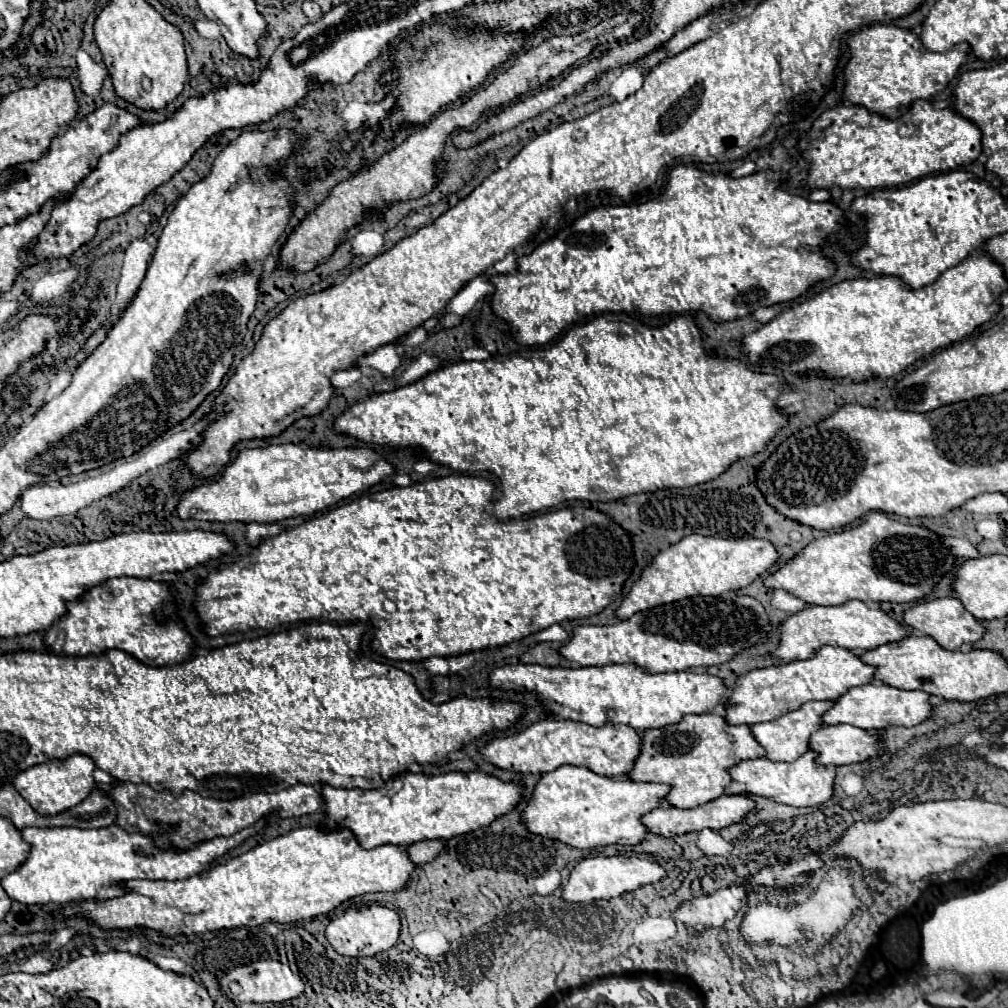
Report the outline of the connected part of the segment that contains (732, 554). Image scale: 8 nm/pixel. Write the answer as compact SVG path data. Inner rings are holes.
M690 535L660 551L640 573L638 581L616 609L618 619L628 619L638 611L646 611L664 603L674 603L696 595L722 595L750 585L766 573L778 559L772 543L764 539L720 539Z

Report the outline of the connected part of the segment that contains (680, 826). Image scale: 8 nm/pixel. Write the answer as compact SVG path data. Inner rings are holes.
M722 795L710 803L704 803L700 807L694 807L694 809L676 809L676 807L670 807L670 805L660 805L656 809L652 809L650 813L642 815L642 825L646 825L646 829L654 835L660 835L660 837L676 837L676 835L684 835L684 833L690 833L690 831L702 831L702 829L720 829L720 827L726 827L730 823L736 823L740 821L748 811L754 809L754 801L744 797L744 795Z

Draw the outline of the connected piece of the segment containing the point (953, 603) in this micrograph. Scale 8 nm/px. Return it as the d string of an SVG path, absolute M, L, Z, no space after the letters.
M944 597L944 599L932 599L918 603L904 613L904 621L908 627L918 629L924 635L930 635L932 639L938 641L940 647L944 649L960 649L962 645L972 645L984 635L984 627L978 619L974 619L956 597Z

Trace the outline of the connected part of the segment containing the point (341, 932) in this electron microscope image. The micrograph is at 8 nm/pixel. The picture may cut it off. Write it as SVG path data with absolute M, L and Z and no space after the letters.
M362 905L360 909L348 909L344 915L336 917L326 927L326 939L330 941L330 945L340 955L348 957L364 957L386 951L398 941L398 933L400 933L400 917L394 909L388 909L384 905Z

